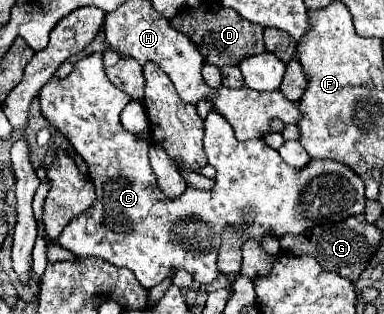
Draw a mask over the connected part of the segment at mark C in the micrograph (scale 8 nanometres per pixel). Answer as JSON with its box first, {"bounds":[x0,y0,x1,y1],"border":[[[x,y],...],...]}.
{"bounds":[39,53,365,289],"border":[[[93,53],[83,57],[73,65],[73,73],[65,79],[51,79],[39,93],[43,115],[51,125],[55,125],[73,145],[73,149],[85,159],[89,165],[89,177],[93,179],[97,199],[93,207],[85,213],[75,217],[55,239],[55,245],[71,251],[77,257],[101,257],[111,265],[127,267],[133,271],[137,281],[151,289],[159,285],[163,279],[171,277],[173,271],[185,269],[193,275],[193,279],[201,285],[209,285],[221,273],[217,267],[217,253],[223,243],[223,229],[225,227],[241,227],[245,239],[261,241],[265,235],[273,235],[281,239],[283,235],[301,235],[315,225],[343,221],[351,215],[365,211],[365,191],[363,181],[357,173],[339,161],[333,159],[311,159],[305,167],[295,169],[289,167],[281,155],[269,147],[263,139],[253,141],[237,141],[229,123],[211,111],[205,119],[205,139],[203,149],[207,155],[207,163],[217,169],[215,185],[211,191],[201,191],[187,187],[179,197],[169,199],[157,185],[157,177],[149,165],[147,157],[147,141],[139,139],[137,135],[123,129],[119,121],[119,113],[131,101],[121,89],[113,87],[105,75],[103,67],[103,53]]]}

